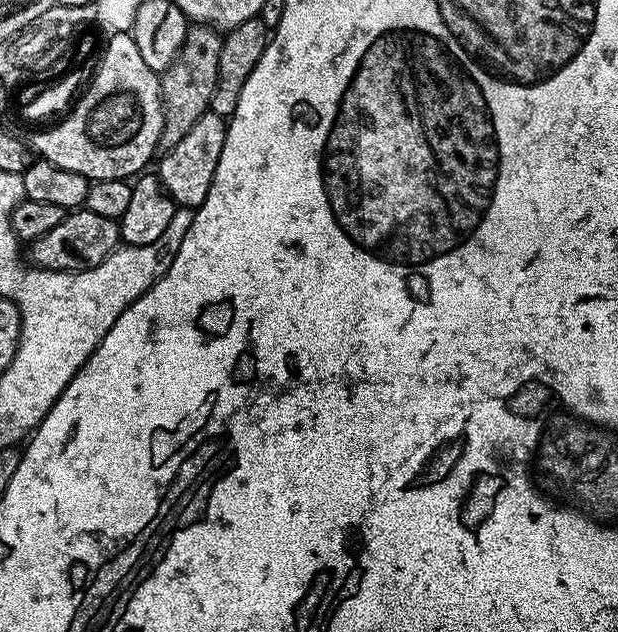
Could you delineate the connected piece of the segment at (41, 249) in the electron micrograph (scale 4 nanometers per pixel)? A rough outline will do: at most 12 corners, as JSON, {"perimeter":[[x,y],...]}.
{"perimeter":[[66,213],[28,247],[42,270],[90,270],[121,242],[118,219]]}

